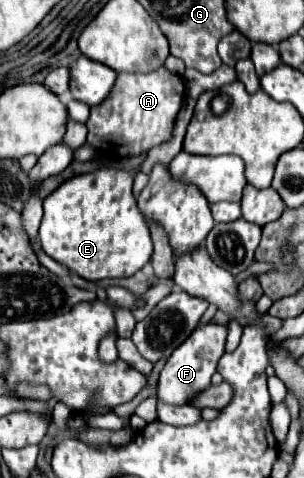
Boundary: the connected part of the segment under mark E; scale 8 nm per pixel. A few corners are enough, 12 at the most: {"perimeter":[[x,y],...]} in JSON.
{"perimeter":[[99,169],[43,201],[39,241],[83,279],[153,255],[133,173]]}

